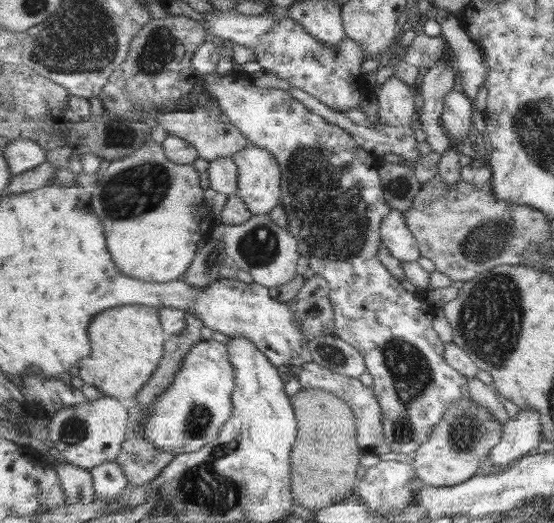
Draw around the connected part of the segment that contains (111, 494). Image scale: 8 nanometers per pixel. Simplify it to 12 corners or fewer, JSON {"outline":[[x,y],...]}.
{"outline":[[117,462],[95,466],[97,500],[117,500],[129,480]]}

